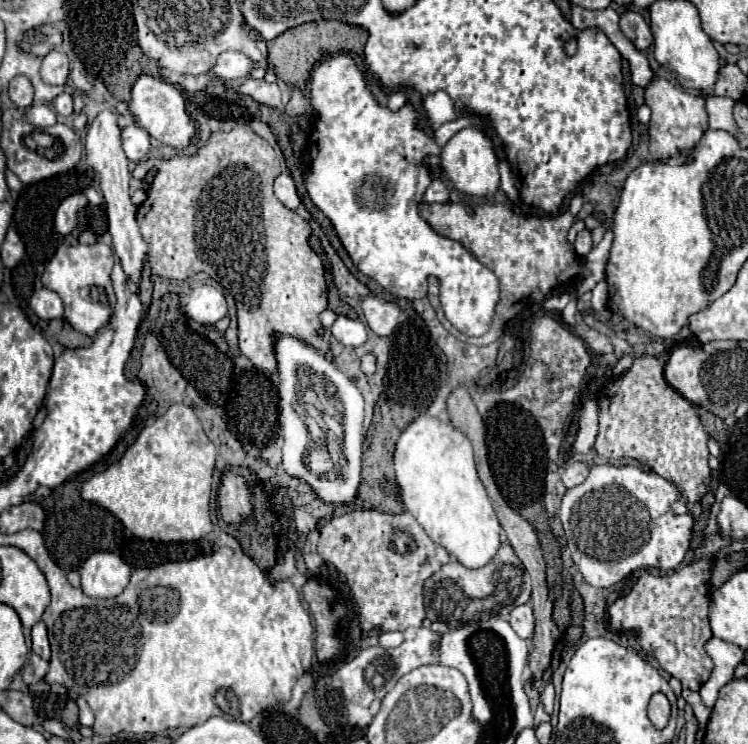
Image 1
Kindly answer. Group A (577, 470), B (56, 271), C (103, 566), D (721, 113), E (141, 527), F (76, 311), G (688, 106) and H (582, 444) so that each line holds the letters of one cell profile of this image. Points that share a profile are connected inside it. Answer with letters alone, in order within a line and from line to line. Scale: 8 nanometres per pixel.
A
B F
C
D
E
G
H

